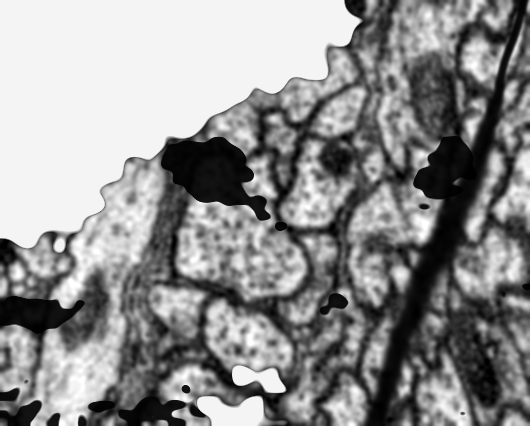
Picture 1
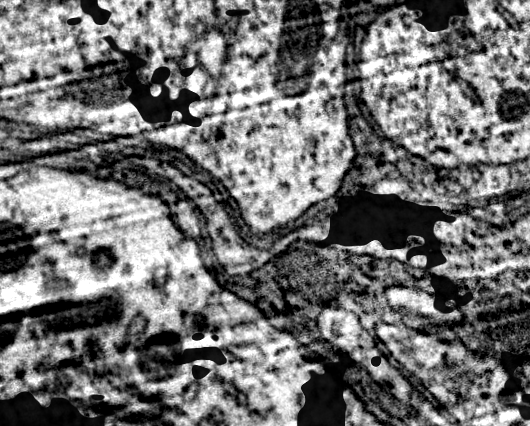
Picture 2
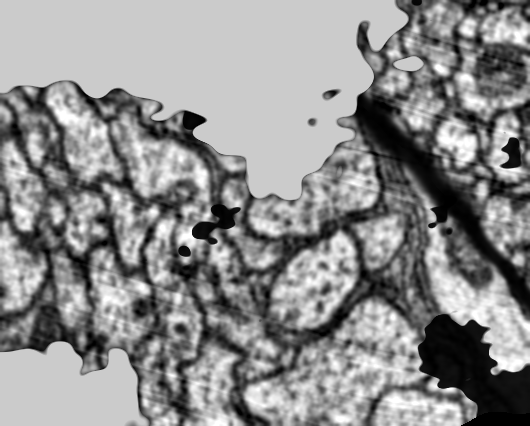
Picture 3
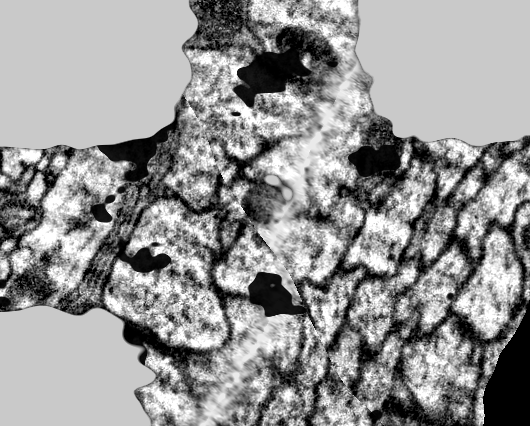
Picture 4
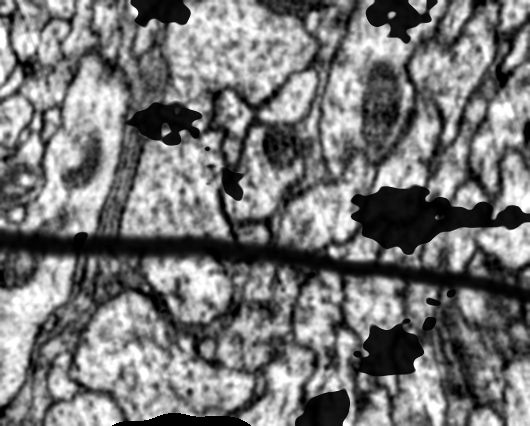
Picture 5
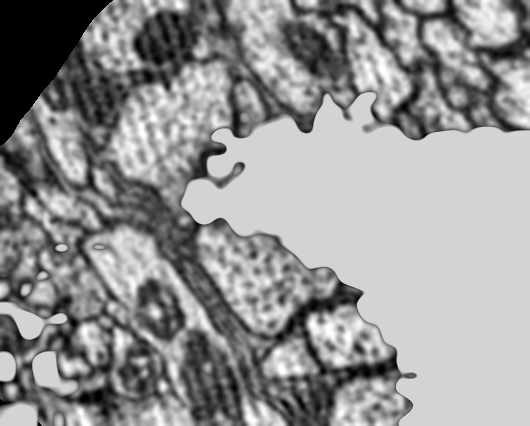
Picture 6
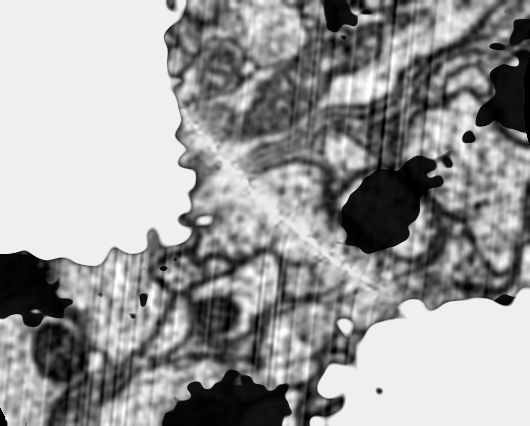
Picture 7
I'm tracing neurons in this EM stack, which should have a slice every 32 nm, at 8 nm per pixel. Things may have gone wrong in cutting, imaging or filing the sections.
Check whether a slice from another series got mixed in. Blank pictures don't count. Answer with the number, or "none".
2

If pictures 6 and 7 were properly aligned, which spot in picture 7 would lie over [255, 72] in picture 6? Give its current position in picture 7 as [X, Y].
[152, 369]

